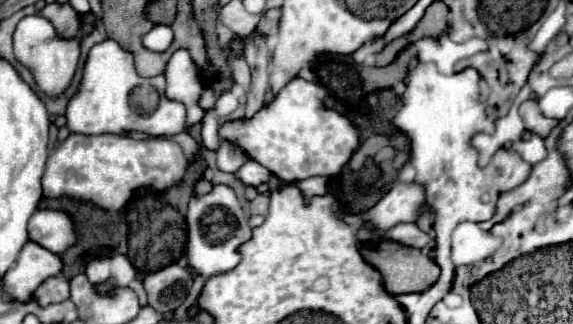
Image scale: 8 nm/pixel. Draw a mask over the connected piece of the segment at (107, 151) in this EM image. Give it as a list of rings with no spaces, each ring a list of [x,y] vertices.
[[[71,134],[47,158],[41,186],[45,198],[67,196],[79,202],[91,202],[105,210],[121,210],[139,190],[167,190],[169,186],[175,186],[183,178],[187,164],[189,162],[181,146],[173,140],[135,140],[113,134]]]

